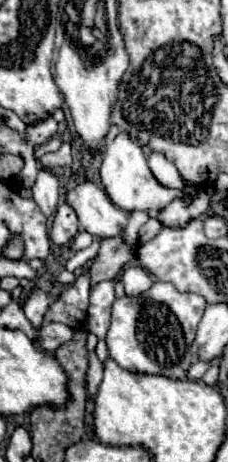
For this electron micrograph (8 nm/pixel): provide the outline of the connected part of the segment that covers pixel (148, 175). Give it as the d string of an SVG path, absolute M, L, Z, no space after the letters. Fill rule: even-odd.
M121 131L107 147L103 153L103 163L101 163L101 183L109 195L109 199L125 209L125 211L147 211L149 217L155 217L163 207L167 207L173 199L189 199L187 193L177 191L177 189L167 189L159 185L153 177L153 173L147 167L147 157L139 145L137 139L133 139L129 133Z

